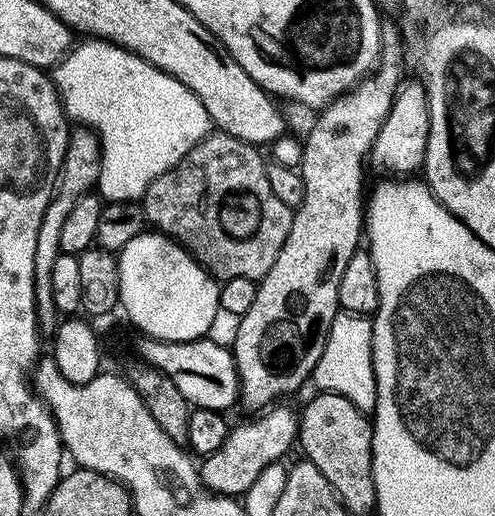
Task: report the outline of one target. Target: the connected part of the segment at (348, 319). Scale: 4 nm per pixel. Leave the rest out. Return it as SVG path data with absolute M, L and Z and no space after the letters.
M343 310L336 314L328 332L322 358L313 372L312 382L319 391L342 394L365 414L375 409L377 384L376 376L373 374L372 320L369 317Z

